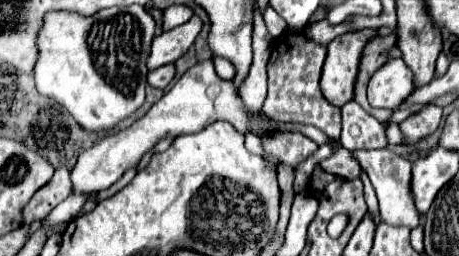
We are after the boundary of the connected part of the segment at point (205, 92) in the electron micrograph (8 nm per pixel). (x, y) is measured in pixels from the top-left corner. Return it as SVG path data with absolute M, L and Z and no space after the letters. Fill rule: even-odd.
M211 56L211 58L201 60L195 66L191 66L177 80L177 84L171 86L169 92L163 94L163 98L151 106L151 110L141 120L133 122L125 130L119 130L115 134L105 136L93 148L81 152L75 168L71 170L73 194L93 194L93 192L101 192L101 190L109 188L111 184L115 184L125 174L125 170L133 168L131 160L137 154L151 150L163 138L177 138L181 134L199 132L199 130L203 130L203 126L209 126L215 120L227 120L239 132L245 132L249 128L257 136L261 136L263 132L275 132L277 130L269 124L259 122L259 112L251 112L245 108L237 90L231 86L231 82L217 76L215 66L213 66L213 56Z

